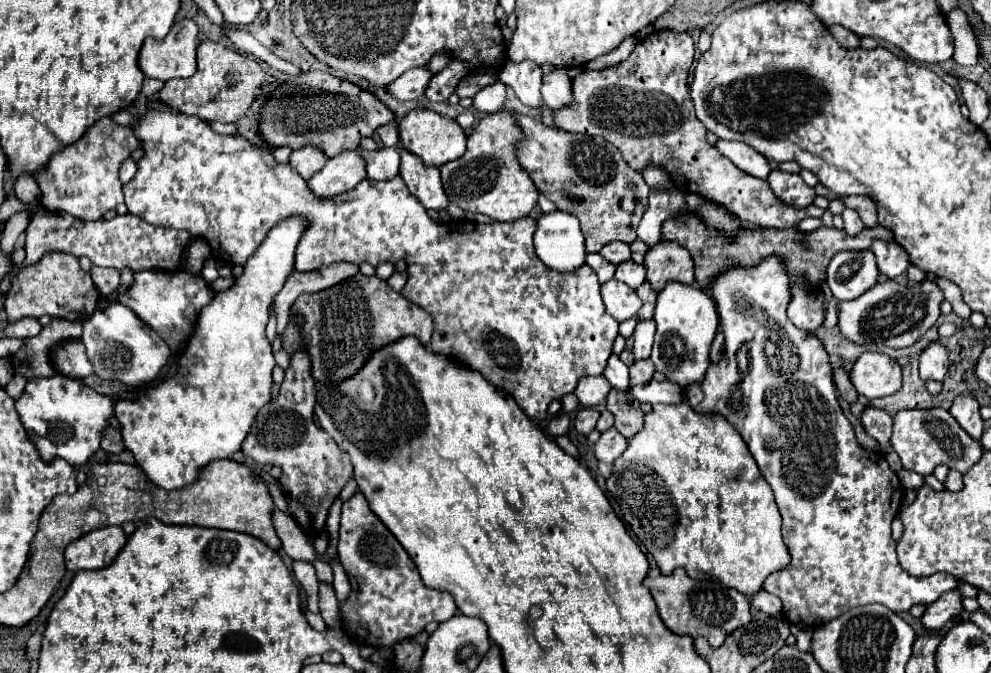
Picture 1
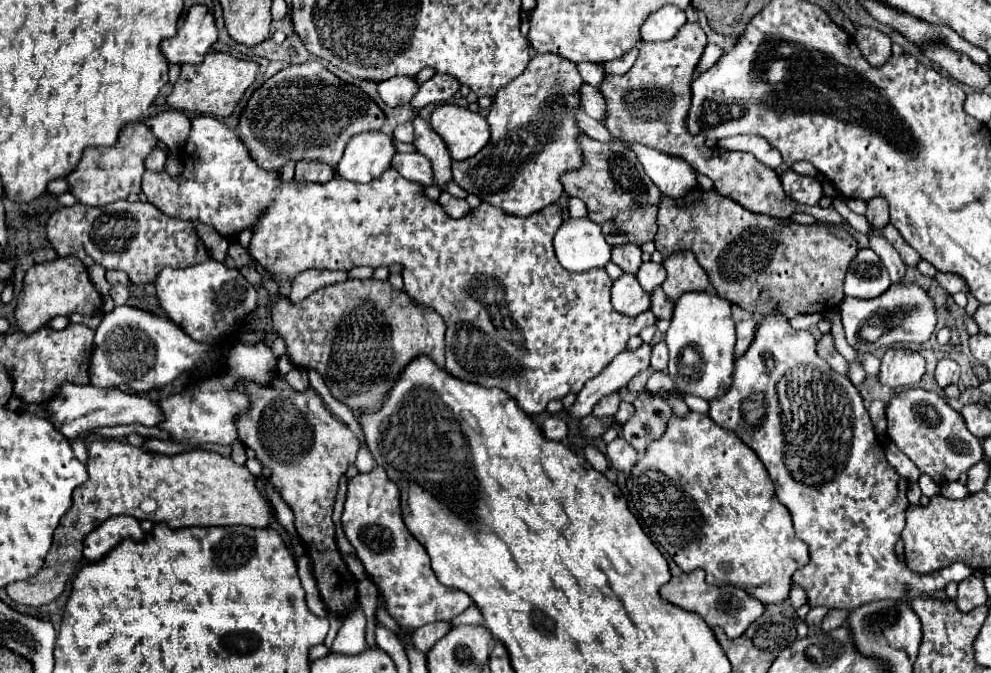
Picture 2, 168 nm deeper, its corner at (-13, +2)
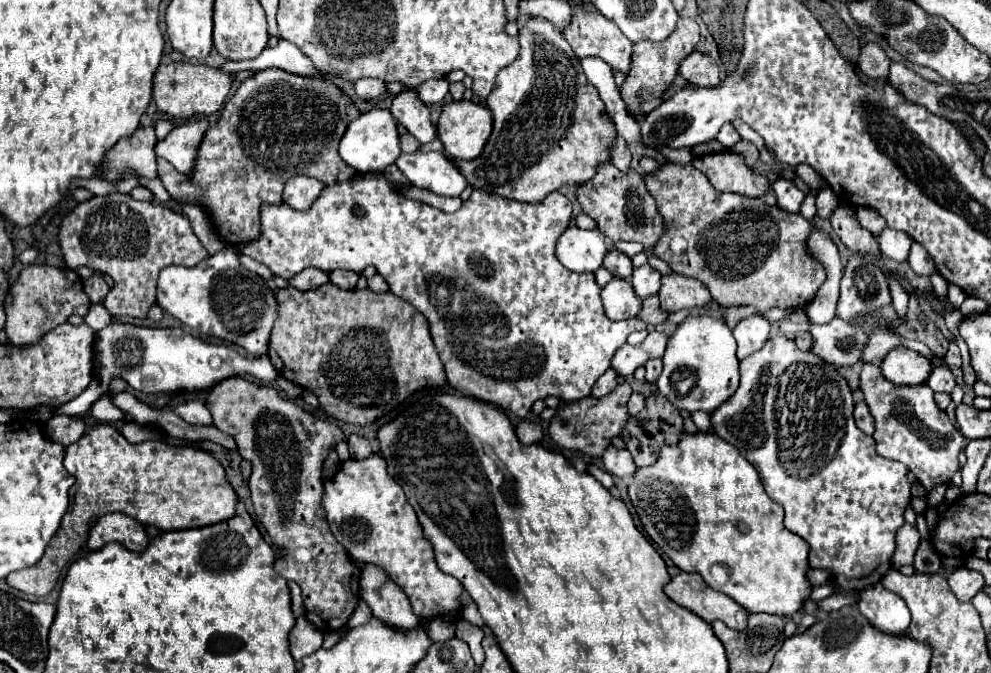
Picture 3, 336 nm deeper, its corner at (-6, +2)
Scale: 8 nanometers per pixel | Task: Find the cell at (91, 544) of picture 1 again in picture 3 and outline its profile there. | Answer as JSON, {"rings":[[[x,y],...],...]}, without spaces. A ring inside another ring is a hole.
{"rings":[[[105,514],[97,520],[97,524],[89,530],[89,540],[87,546],[89,550],[99,550],[101,546],[109,542],[121,542],[125,548],[133,552],[145,550],[147,534],[145,526],[137,522],[135,518],[129,518],[127,514]]]}

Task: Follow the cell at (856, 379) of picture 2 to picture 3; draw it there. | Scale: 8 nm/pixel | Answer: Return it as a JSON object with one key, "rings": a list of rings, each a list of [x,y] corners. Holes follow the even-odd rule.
{"rings":[[[889,304],[889,306],[883,306],[883,308],[875,310],[873,314],[871,314],[871,312],[865,314],[857,326],[853,326],[853,324],[841,320],[841,318],[835,318],[835,320],[831,320],[831,322],[825,324],[825,326],[811,324],[811,334],[813,334],[813,338],[815,338],[813,354],[817,354],[819,358],[823,358],[825,362],[829,362],[829,364],[833,364],[833,366],[837,366],[837,368],[849,368],[849,366],[857,364],[857,362],[861,362],[861,350],[865,350],[865,344],[869,342],[869,336],[873,334],[875,328],[887,328],[887,326],[889,326],[891,330],[897,330],[897,328],[903,326],[905,322],[907,322],[907,320],[901,318],[901,316],[893,310],[893,306]]]}

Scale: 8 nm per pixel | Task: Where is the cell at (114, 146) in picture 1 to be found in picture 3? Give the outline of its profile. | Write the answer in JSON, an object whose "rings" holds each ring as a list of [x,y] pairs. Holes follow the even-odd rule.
{"rings":[[[141,126],[133,134],[121,138],[109,152],[103,156],[103,172],[97,174],[99,180],[119,184],[125,180],[125,174],[157,178],[155,164],[155,132],[151,126]]]}

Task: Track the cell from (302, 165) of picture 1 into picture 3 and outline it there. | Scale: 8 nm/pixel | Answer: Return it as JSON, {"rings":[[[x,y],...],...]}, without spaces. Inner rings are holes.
{"rings":[[[291,176],[285,182],[285,190],[283,190],[283,202],[293,206],[295,210],[307,210],[315,198],[319,196],[319,192],[323,190],[323,184],[317,178],[309,178],[309,176]]]}

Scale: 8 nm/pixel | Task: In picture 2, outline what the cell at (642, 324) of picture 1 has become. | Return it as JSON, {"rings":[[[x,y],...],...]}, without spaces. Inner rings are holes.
{"rings":[[[658,342],[652,348],[652,362],[650,362],[650,366],[654,370],[664,370],[666,364],[668,364],[668,346],[666,346],[666,342]]]}

